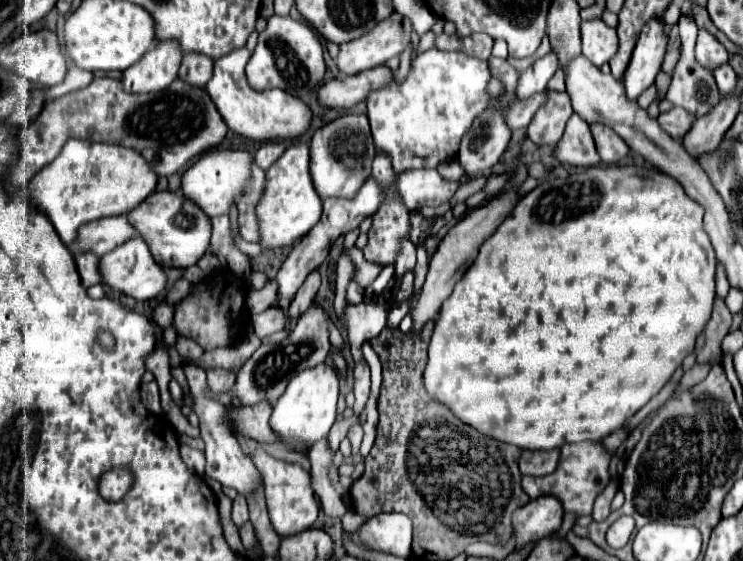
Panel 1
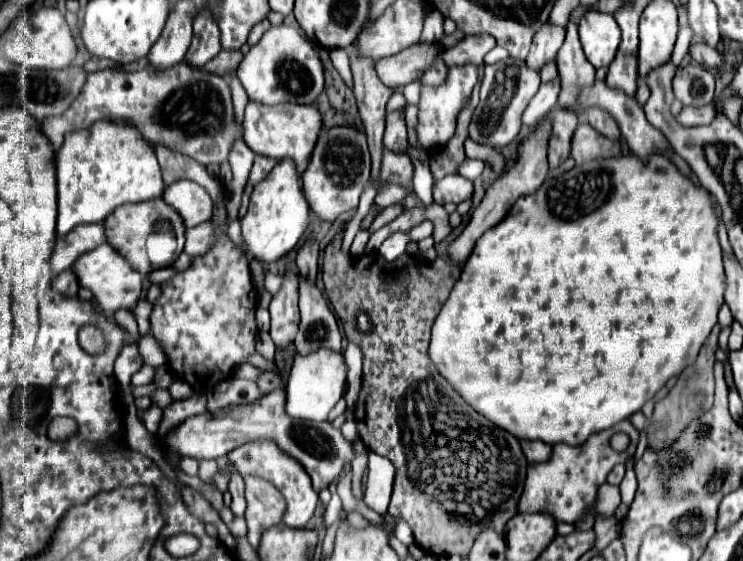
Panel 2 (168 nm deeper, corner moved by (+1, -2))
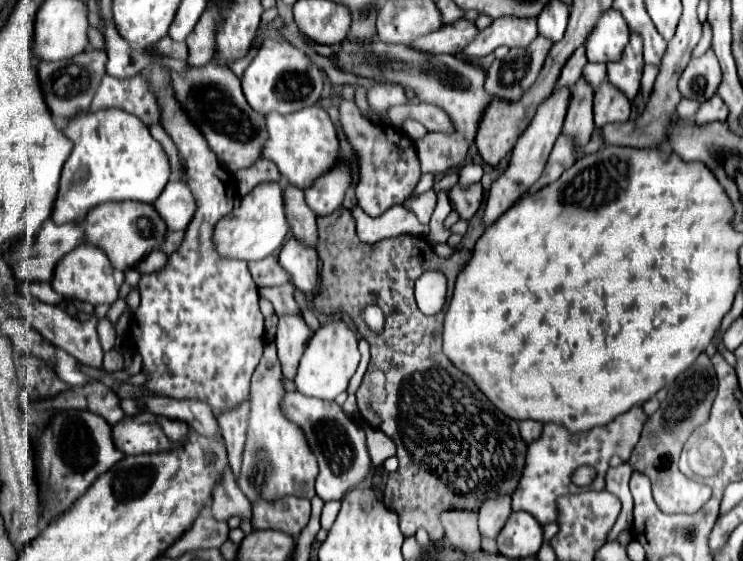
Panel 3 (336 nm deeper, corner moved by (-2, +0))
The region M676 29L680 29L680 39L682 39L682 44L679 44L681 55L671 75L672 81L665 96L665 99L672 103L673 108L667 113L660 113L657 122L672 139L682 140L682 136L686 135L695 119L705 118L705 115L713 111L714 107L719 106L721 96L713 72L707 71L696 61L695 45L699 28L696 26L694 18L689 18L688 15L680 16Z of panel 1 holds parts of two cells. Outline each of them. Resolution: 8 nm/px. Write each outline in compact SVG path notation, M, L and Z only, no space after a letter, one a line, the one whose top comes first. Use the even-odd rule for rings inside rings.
M688 15L680 16L676 29L680 29L680 39L682 39L682 44L679 44L681 55L671 75L672 81L670 87L668 87L668 92L666 92L665 99L670 101L673 106L683 108L683 110L687 111L687 114L695 119L705 118L705 115L713 111L714 107L719 106L721 102L717 82L713 72L707 71L696 61L695 45L699 28L696 26L694 18L689 18Z
M673 106L667 113L660 113L657 117L658 125L666 131L674 140L682 140L692 127L695 118L687 114L686 110L681 107Z

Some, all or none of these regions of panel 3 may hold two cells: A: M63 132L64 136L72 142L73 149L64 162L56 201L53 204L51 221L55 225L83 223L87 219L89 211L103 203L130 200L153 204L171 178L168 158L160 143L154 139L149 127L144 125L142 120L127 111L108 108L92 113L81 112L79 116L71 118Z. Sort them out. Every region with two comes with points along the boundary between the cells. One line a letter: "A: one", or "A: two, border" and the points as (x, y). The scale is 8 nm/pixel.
A: one

